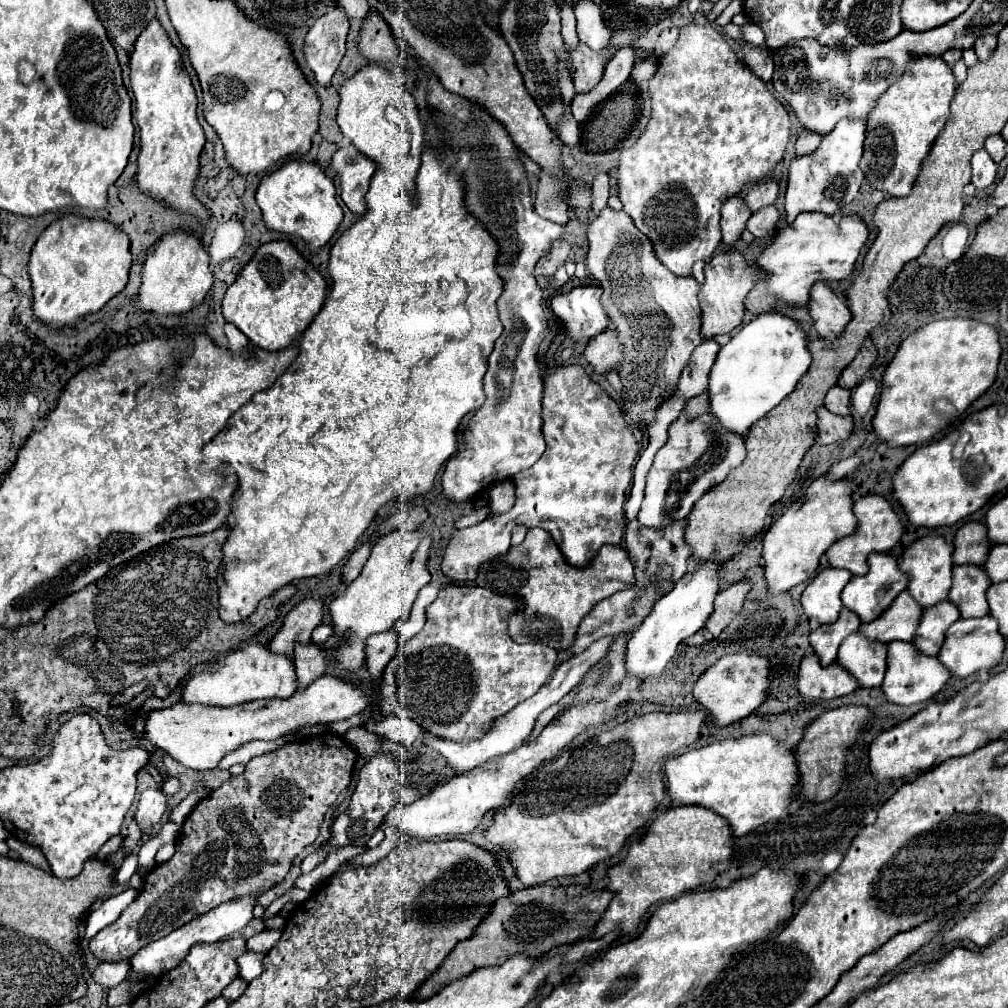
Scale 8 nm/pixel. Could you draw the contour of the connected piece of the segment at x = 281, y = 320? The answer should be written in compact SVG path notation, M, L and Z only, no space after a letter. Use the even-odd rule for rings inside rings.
M268 242L260 246L254 258L242 268L234 284L226 290L222 314L242 330L248 340L268 352L292 346L306 326L314 320L326 300L324 278L292 248L288 242ZM264 270L264 274L262 274Z

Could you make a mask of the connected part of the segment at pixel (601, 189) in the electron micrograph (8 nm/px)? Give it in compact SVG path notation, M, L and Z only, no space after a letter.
M600 172L596 178L594 178L594 184L592 184L592 190L594 190L594 202L592 202L592 212L598 214L602 208L606 208L608 204L608 174Z

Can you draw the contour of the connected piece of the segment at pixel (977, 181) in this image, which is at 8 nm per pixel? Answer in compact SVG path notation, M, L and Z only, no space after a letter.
M978 150L972 156L972 184L976 188L988 188L996 178L996 170L998 166L986 150Z

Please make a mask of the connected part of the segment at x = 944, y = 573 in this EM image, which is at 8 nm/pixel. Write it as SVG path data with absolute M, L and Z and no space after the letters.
M926 536L910 544L900 560L898 568L908 576L908 588L906 592L922 606L930 608L938 604L940 600L946 600L950 584L952 584L952 544L942 536Z

